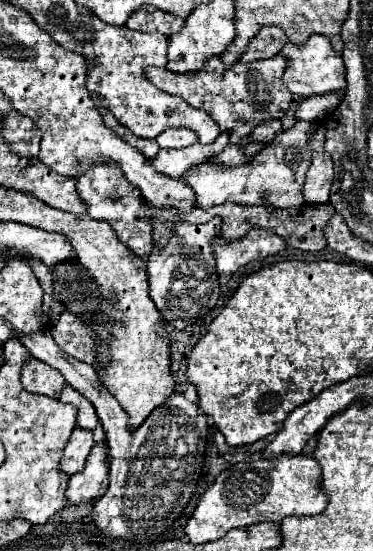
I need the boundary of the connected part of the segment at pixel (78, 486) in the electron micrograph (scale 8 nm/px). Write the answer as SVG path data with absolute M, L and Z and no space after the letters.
M97 442L87 458L85 470L69 478L69 488L65 498L69 504L83 504L89 500L97 500L107 492L109 482L109 462L107 462L107 446L105 442Z

